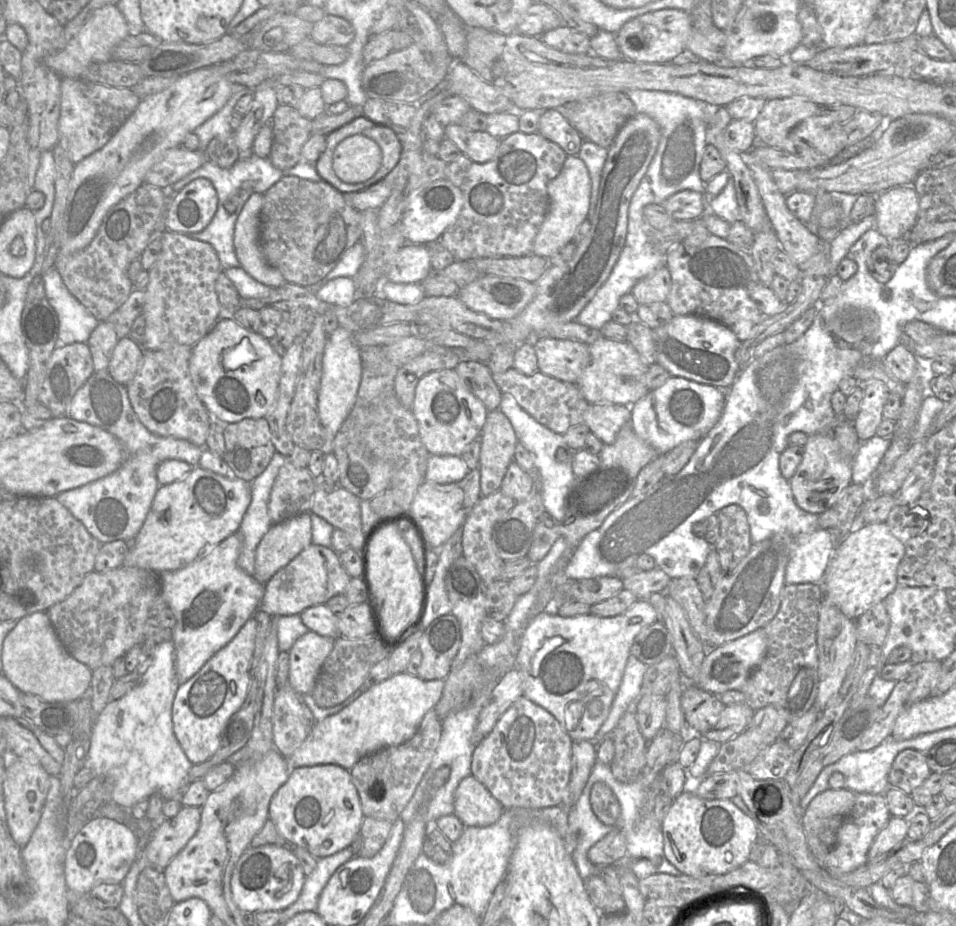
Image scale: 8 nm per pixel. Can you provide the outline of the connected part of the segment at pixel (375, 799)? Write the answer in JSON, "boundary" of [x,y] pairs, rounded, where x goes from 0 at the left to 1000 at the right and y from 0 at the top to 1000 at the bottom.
{"boundary":[[[452,766],[445,771],[437,789],[429,799],[382,816],[365,832],[382,882],[408,888],[418,883],[453,821],[461,794],[462,778]]]}

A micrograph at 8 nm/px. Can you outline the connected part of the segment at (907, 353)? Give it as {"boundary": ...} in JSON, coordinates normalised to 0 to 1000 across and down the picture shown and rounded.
{"boundary":[[[939,370],[923,390],[926,401],[936,410],[948,415],[959,403],[960,388],[948,370]]]}

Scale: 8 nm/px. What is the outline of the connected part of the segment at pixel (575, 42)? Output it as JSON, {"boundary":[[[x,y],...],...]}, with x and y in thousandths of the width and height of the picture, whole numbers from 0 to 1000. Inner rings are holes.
{"boundary":[[[590,26],[567,36],[565,42],[570,49],[592,57],[617,57],[617,40]]]}

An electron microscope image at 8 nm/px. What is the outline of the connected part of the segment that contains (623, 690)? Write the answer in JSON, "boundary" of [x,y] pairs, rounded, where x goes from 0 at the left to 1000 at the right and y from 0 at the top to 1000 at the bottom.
{"boundary":[[[659,707],[657,710],[651,735],[641,756],[637,772],[627,787],[623,799],[620,800],[623,803],[623,809],[627,801],[639,793],[653,770],[658,766],[662,766],[672,749],[672,737],[677,720],[664,708]]]}

